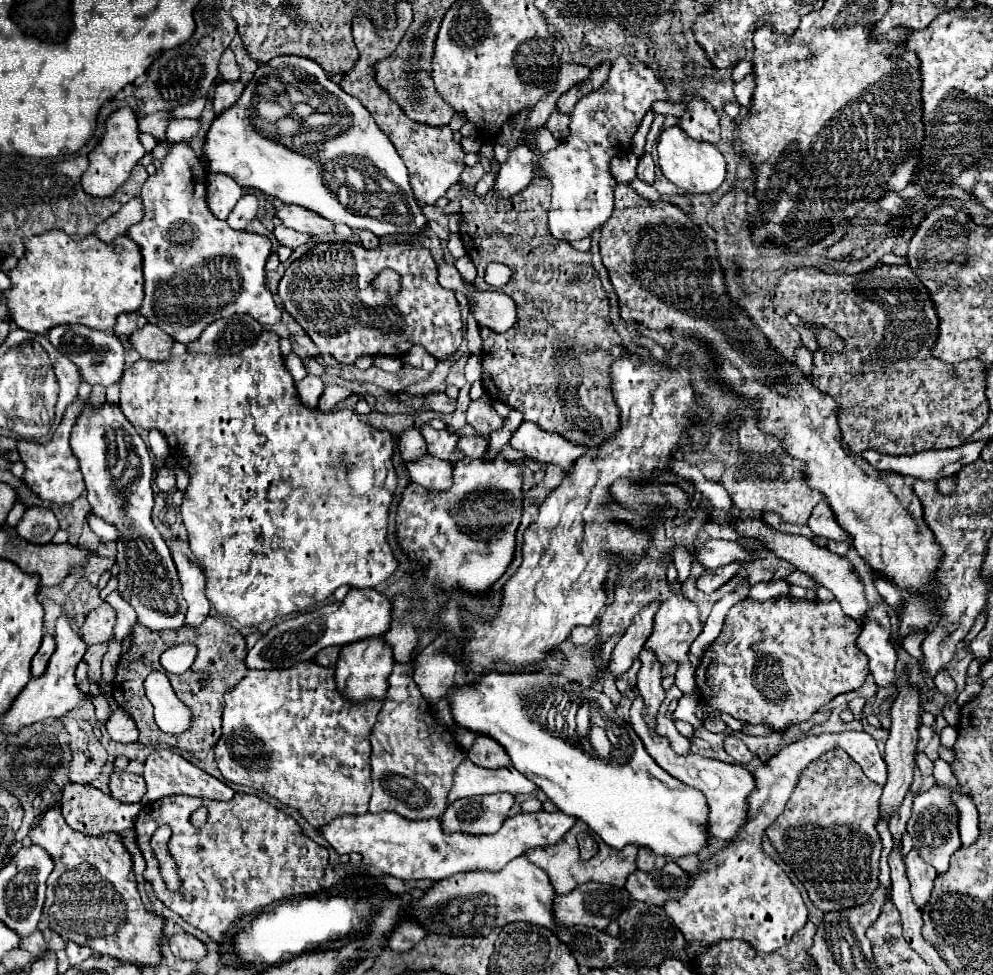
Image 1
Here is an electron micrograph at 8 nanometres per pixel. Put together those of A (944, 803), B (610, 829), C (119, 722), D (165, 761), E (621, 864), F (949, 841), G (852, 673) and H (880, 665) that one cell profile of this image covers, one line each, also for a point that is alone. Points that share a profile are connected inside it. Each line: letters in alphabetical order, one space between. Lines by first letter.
A F
B
C
D
E
G
H

